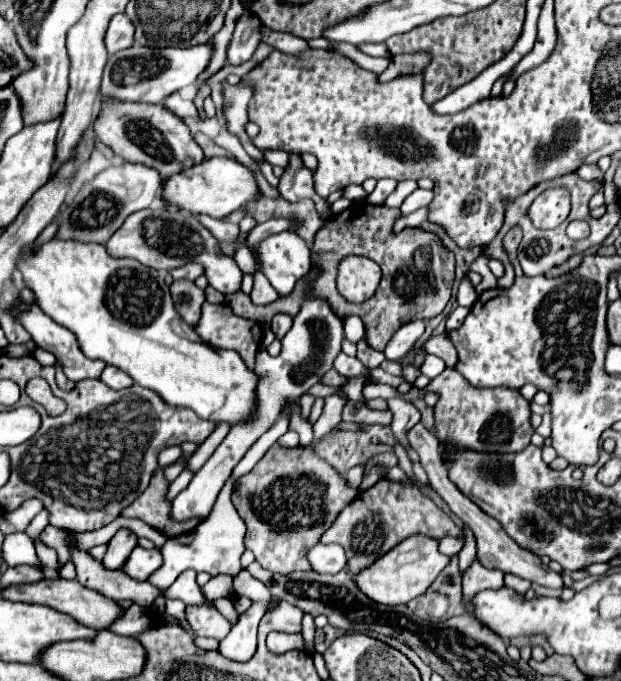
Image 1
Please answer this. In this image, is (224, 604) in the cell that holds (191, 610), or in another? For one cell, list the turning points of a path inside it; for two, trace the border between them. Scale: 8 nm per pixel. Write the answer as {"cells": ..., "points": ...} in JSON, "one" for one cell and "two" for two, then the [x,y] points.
{"cells":"two","points":[[212,603],[216,606],[216,609],[218,609],[218,611],[222,615],[224,615],[224,617],[227,617],[233,624]]}

